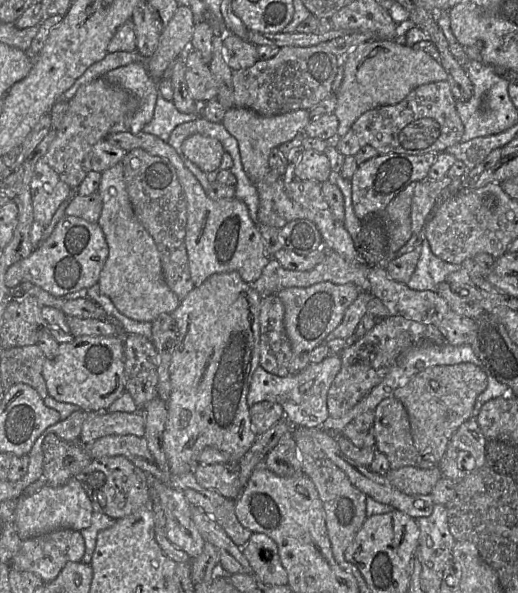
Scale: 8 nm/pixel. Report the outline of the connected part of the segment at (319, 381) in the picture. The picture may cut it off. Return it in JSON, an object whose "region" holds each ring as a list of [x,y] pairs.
{"region":[[[339,354],[329,355],[320,363],[309,363],[302,371],[285,377],[271,374],[258,366],[250,381],[247,405],[250,408],[262,401],[278,403],[283,408],[285,419],[292,427],[320,428],[329,418],[327,394],[340,369]]]}

